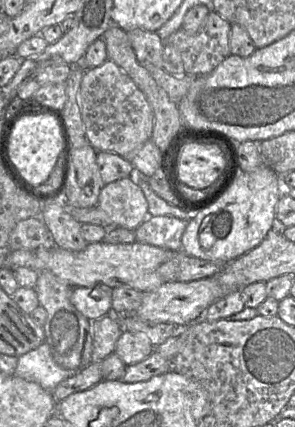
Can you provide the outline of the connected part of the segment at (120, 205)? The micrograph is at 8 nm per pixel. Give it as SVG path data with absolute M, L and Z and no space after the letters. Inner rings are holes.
M129 177L105 185L97 206L116 227L129 230L137 229L148 212L148 201L142 189Z

